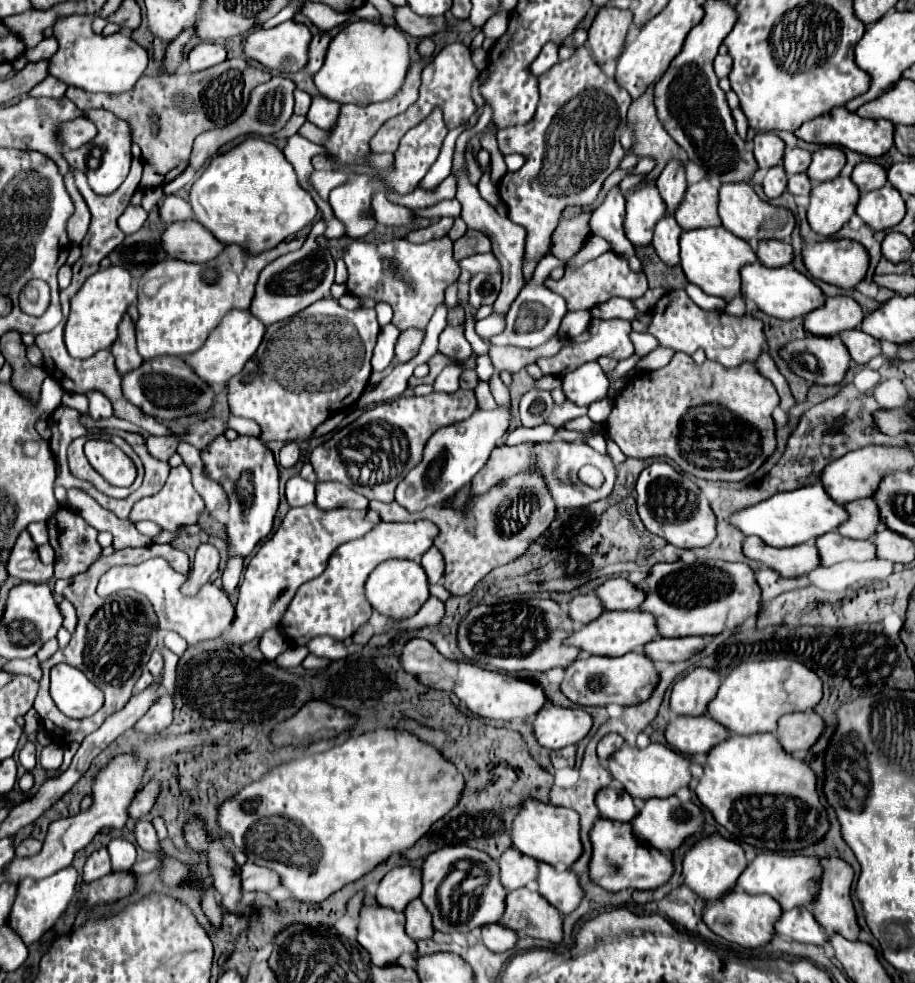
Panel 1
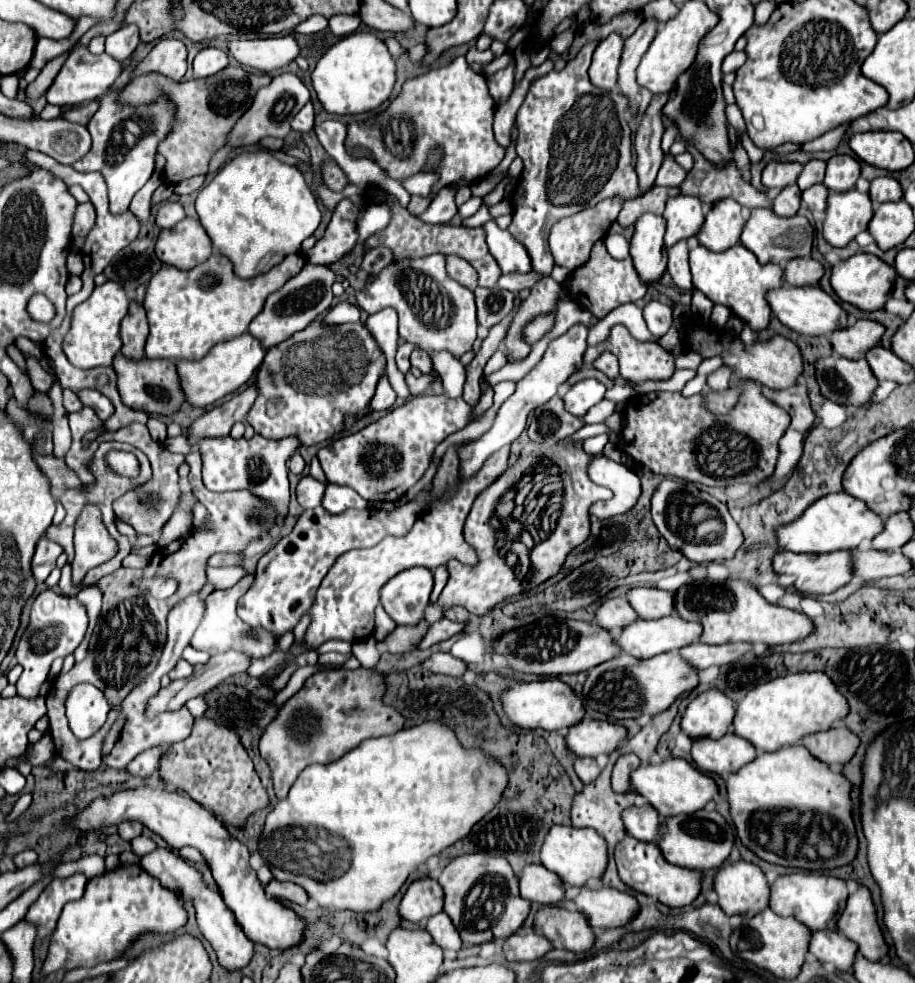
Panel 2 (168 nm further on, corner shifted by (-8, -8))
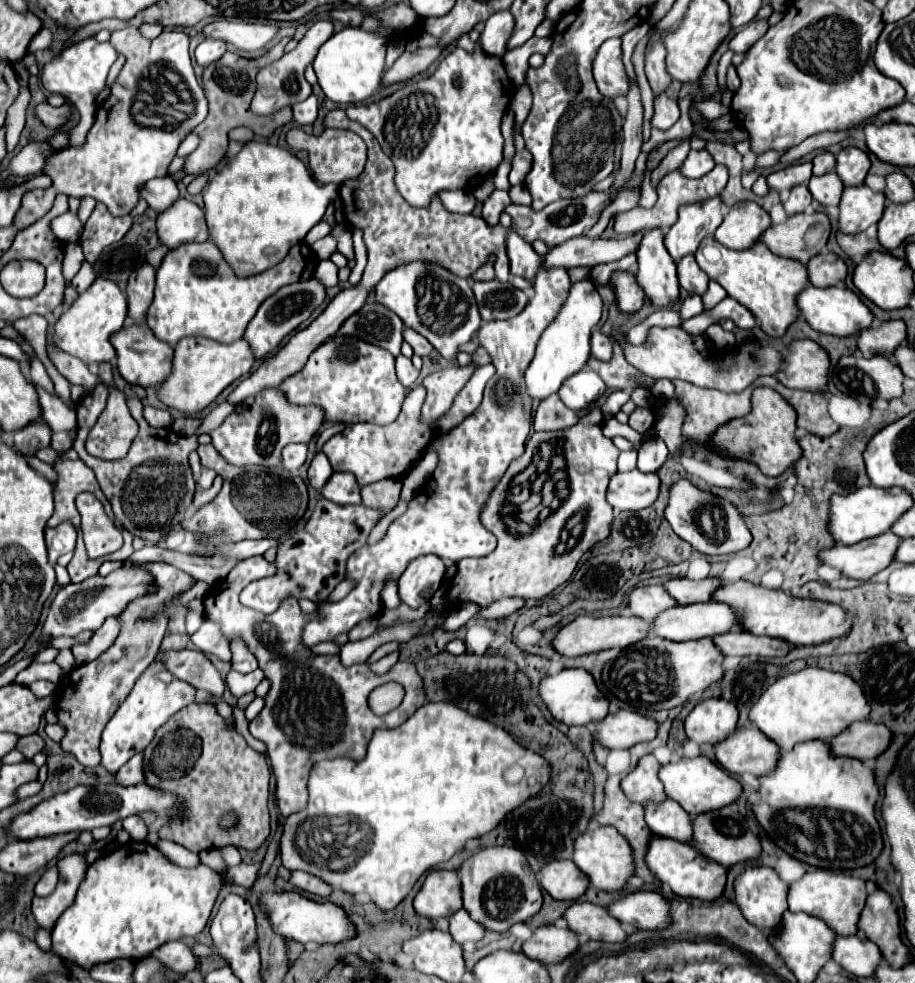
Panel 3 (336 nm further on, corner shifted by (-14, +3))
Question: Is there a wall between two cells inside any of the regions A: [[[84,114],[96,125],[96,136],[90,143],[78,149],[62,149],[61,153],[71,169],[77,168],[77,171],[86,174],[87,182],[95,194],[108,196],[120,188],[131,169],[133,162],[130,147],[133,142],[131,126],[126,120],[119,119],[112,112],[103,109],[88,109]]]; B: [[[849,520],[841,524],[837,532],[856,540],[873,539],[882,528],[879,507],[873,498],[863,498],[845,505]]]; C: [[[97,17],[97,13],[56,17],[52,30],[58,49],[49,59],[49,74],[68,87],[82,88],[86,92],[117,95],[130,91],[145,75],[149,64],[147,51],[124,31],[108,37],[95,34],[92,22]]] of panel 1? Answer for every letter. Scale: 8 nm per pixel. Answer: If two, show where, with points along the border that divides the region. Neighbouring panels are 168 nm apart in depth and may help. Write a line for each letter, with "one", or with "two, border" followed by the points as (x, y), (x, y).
A: one
B: one
C: one

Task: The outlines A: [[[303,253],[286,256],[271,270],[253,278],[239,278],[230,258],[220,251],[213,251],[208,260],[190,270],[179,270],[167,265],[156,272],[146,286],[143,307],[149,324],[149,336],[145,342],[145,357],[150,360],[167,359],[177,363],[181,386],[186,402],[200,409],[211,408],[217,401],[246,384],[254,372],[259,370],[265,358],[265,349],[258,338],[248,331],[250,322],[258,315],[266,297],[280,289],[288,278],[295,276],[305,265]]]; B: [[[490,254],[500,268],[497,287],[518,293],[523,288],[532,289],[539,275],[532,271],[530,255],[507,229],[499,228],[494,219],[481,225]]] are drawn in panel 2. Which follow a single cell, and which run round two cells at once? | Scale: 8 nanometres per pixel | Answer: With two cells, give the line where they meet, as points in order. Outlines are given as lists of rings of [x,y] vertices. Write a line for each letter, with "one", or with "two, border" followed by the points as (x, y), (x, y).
A: two, border (247, 331), (219, 341), (199, 359), (179, 359), (176, 362)
B: two, border (531, 271), (525, 273), (517, 271), (501, 273)

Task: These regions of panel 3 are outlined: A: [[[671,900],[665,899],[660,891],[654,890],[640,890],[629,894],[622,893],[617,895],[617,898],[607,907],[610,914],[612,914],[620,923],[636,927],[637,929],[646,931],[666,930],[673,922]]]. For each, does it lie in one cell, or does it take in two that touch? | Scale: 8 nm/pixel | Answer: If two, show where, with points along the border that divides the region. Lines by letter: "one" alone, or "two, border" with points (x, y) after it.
A: one

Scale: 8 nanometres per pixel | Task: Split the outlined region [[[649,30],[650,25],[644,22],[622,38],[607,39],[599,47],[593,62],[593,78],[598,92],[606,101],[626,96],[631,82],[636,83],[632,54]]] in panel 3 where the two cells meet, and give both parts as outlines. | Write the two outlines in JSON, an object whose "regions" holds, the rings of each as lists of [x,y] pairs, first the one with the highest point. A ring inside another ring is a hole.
{"regions":[[[[647,22],[642,23],[631,30],[628,34],[622,36],[622,52],[623,62],[626,68],[626,74],[629,76],[629,80],[636,83],[636,73],[634,71],[634,65],[632,65],[632,54],[638,45],[638,42],[646,36],[651,30],[650,25]]],[[[621,38],[607,39],[599,47],[593,62],[593,78],[606,101],[627,95],[632,81],[626,74]]]]}

